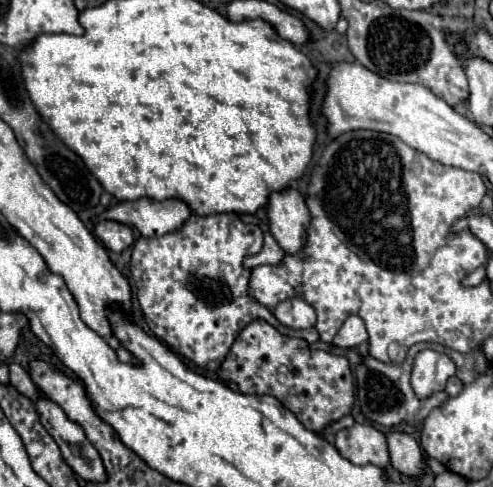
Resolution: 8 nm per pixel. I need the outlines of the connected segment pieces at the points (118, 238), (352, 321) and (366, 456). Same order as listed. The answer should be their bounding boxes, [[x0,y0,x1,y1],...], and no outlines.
[[95,220,133,252],[333,316,367,348],[335,424,389,468]]

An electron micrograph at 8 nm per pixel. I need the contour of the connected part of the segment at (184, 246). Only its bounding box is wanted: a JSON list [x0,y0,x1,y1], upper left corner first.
[131,214,319,370]

